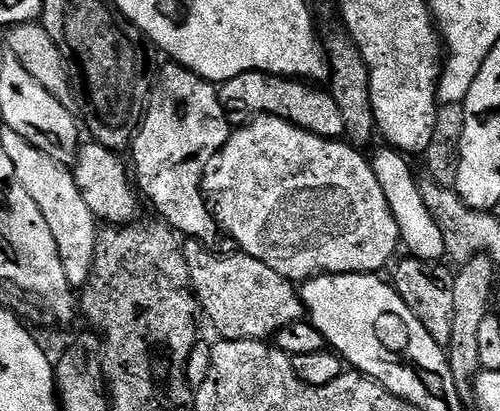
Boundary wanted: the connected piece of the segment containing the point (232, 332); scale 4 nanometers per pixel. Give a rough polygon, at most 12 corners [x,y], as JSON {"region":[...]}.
{"region":[[182,251],[222,340],[304,320],[300,290],[242,251]]}

